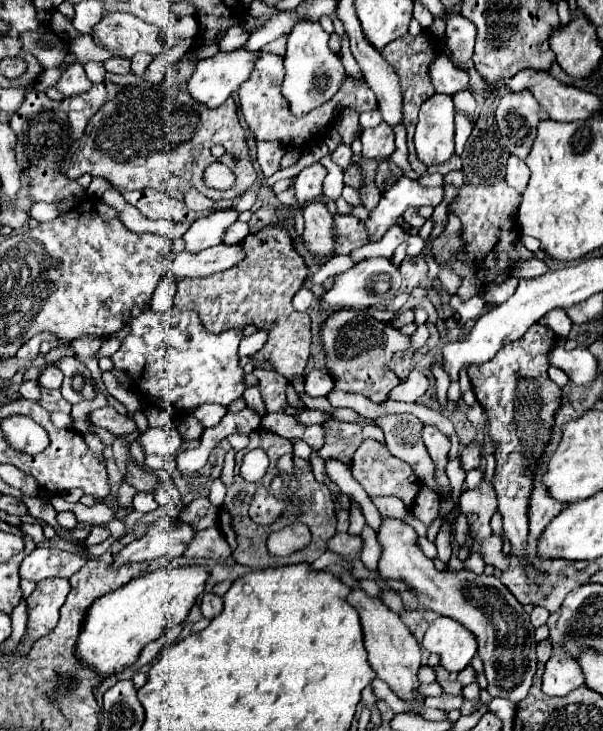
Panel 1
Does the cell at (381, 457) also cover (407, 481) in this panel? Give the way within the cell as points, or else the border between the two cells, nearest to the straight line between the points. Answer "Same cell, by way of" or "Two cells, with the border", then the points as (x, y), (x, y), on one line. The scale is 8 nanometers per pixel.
Same cell, by way of (398, 469)

